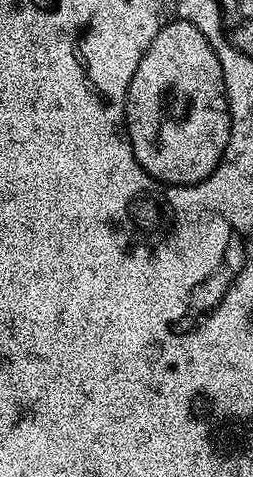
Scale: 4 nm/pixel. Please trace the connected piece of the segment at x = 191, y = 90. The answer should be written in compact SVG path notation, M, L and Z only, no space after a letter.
M172 19L142 55L126 93L126 123L138 164L160 183L200 183L223 159L231 136L223 66L208 39L192 22Z

